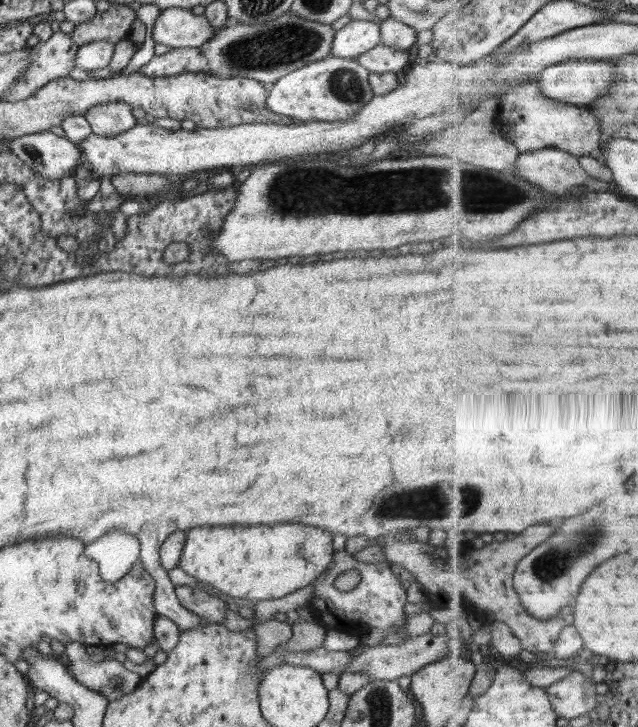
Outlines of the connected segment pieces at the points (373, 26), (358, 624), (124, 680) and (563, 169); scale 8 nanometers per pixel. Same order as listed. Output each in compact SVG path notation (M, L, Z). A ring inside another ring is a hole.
M352 19L335 31L330 54L340 58L356 59L363 52L381 44L379 23Z
M345 550L338 551L333 554L333 561L314 582L315 589L310 605L312 615L316 620L320 620L326 628L332 630L351 632L360 635L361 631L372 628L390 628L399 626L401 630L394 635L388 635L383 643L386 646L394 646L410 638L403 638L403 628L407 623L404 614L404 606L406 605L406 589L402 585L402 581L392 573L391 564L387 561L376 563L364 563L356 561L352 555L348 555ZM346 570L358 570L360 572L360 584L354 586L350 592L340 592L334 588L334 580L346 572Z
M81 642L66 644L65 654L68 658L67 667L76 682L104 694L108 702L116 702L124 694L132 694L138 684L144 682L138 674L128 672L115 658L94 662Z
M562 149L523 153L513 172L558 196L566 195L594 178L580 164L580 155Z

